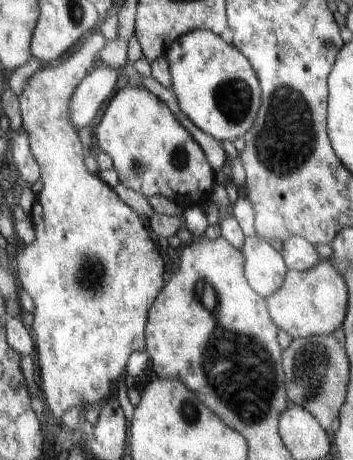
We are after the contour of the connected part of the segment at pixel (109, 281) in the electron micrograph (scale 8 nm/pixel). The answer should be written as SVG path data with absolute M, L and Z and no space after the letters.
M94 32L89 35L82 46L72 54L66 62L58 62L52 67L45 67L37 70L27 81L24 89L19 95L20 117L22 119L21 129L28 135L30 141L30 148L39 162L42 176L43 189L36 195L32 210L30 212L31 221L35 227L36 236L33 243L28 246L24 245L23 249L19 249L16 257L18 265L18 277L20 286L27 291L34 302L34 322L32 325L32 333L34 342L36 343L36 353L38 354L38 384L42 390L42 402L47 405L47 409L56 421L61 422L61 417L65 411L73 409L73 407L81 409L88 409L90 405L95 403L105 402L112 395L111 387L115 383L127 377L127 363L131 353L135 351L146 351L146 327L150 321L150 309L153 307L155 300L164 288L163 273L165 273L165 261L161 257L161 253L157 251L154 240L155 235L149 235L149 231L145 227L145 223L141 221L141 216L133 211L127 202L122 200L122 197L115 193L115 190L107 183L104 182L98 175L89 173L85 167L86 149L83 148L83 143L79 139L79 130L74 126L70 118L70 101L74 96L75 90L79 84L95 69L98 64L98 55L101 49L107 45L107 39L99 33Z

